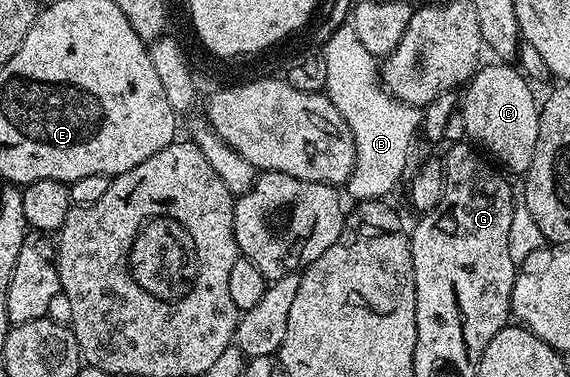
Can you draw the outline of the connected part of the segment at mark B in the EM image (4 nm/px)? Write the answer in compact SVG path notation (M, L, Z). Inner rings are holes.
M350 23L338 26L329 35L328 42L322 48L322 55L326 59L326 95L334 103L334 107L338 107L342 119L346 119L356 144L356 168L346 182L346 190L356 203L387 198L387 193L399 183L400 176L408 165L408 148L412 145L412 136L415 133L417 136L422 125L421 110L398 100L384 88L382 69L377 58L366 51L366 47L362 47L362 39L358 39Z

